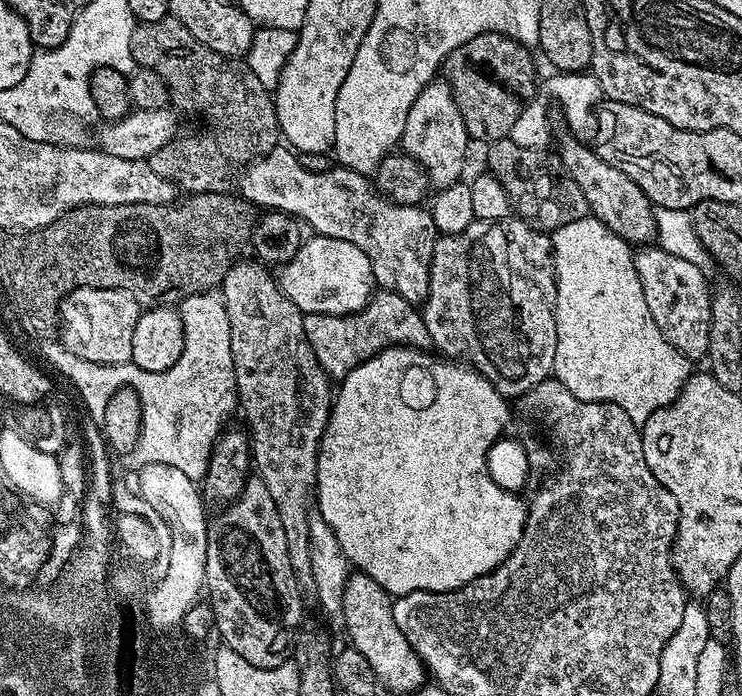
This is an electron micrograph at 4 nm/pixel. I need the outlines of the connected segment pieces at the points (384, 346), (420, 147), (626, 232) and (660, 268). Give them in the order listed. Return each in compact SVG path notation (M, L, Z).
M387 290L373 291L368 304L357 312L334 316L322 312L309 312L304 318L304 341L310 346L320 369L333 381L339 382L351 374L348 368L355 369L374 358L380 352L397 346L427 349L432 343L424 325L424 317L396 292Z
M443 79L433 80L419 92L406 116L406 127L400 143L403 153L425 170L433 189L441 190L463 177L461 174L466 164L468 144L470 137L452 88Z
M559 107L548 108L548 121L549 129L555 135L562 134L556 146L557 155L566 166L567 172L574 178L574 182L578 184L582 194L585 195L591 215L602 221L612 233L618 234L629 245L644 246L651 243L657 237L655 207L641 187L623 174L622 170L617 170L609 163L603 162L589 145L584 146L577 135L570 133L567 120Z
M644 246L635 253L636 269L642 282L650 314L662 334L689 361L703 361L708 355L712 326L712 292L710 280L702 270L677 255L668 254L659 246Z

